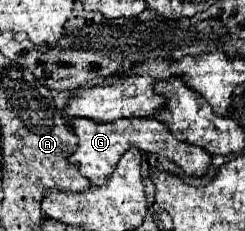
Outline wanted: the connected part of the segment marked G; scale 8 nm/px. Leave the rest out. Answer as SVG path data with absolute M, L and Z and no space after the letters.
M70 118L70 126L74 128L80 142L76 146L76 152L72 152L68 156L68 160L72 164L76 164L82 172L82 176L86 176L92 184L104 184L106 178L112 174L116 162L120 160L120 154L124 154L124 150L128 150L128 148L162 154L162 156L174 160L186 174L192 174L192 176L204 174L212 160L204 148L176 140L172 136L172 132L168 130L168 124L164 124L156 118L120 118L114 122L96 122L90 118Z

